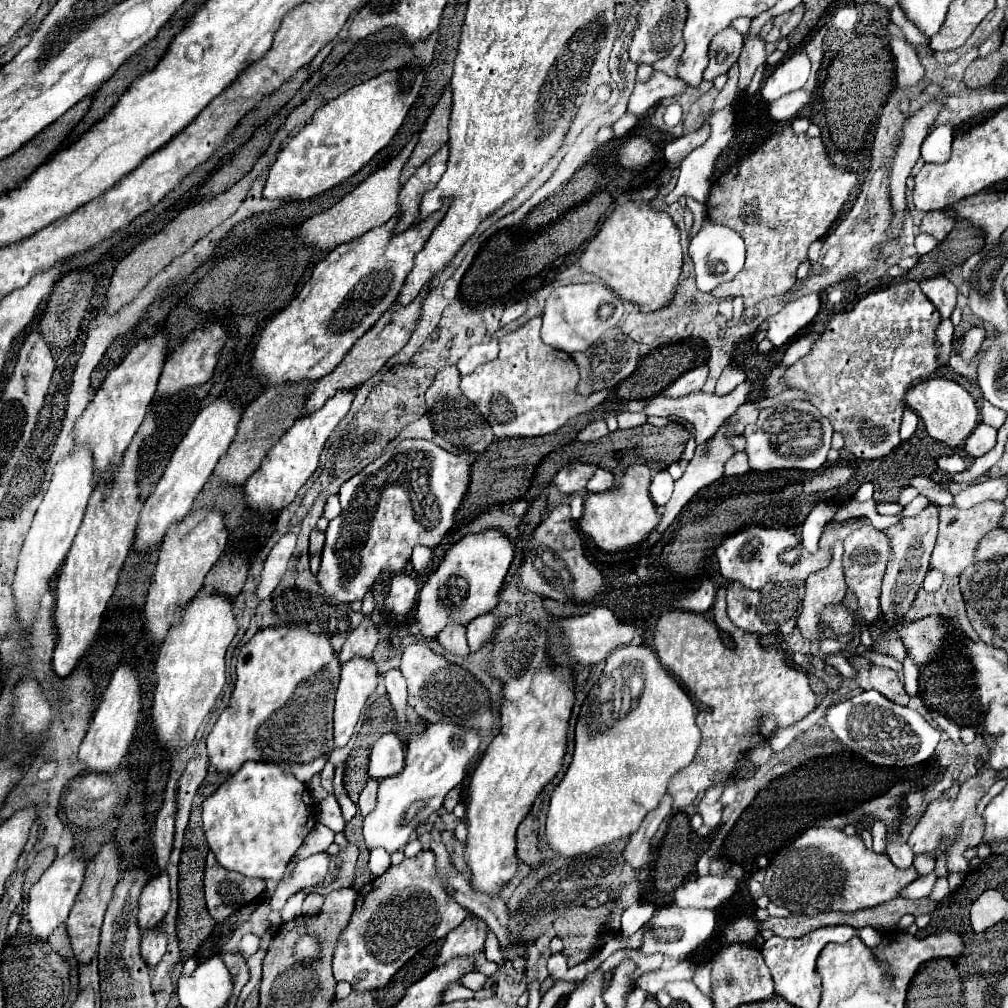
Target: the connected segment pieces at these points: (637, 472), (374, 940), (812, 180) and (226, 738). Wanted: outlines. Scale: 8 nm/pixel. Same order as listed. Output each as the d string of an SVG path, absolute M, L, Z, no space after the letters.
M631 465L627 473L619 479L619 485L615 489L609 489L603 493L589 493L585 497L583 517L579 519L581 531L591 535L593 541L609 553L627 551L639 545L659 525L659 519L661 519L661 515L657 513L657 507L651 501L649 485L651 485L649 467Z
M433 851L403 859L357 893L351 921L337 939L333 975L337 981L351 983L355 991L381 989L419 949L459 927L467 913L447 893L443 879L437 875Z
M781 125L769 139L765 139L753 153L735 163L725 175L719 177L717 185L711 185L707 197L707 217L713 223L727 225L743 237L747 245L747 261L741 273L731 281L713 289L715 297L741 295L745 305L751 307L761 299L785 295L795 285L797 267L807 259L807 249L813 241L823 239L831 223L843 213L845 205L857 191L857 177L845 167L835 167L827 155L821 137L807 137L805 133L795 135L791 125Z
M267 627L255 633L237 657L237 683L229 707L207 737L209 761L225 773L239 771L245 761L281 763L301 783L309 783L333 751L333 701L339 671L339 657L323 635L291 627Z

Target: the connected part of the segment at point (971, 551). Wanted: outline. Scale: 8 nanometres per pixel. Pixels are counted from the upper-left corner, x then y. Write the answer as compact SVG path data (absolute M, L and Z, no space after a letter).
M985 501L983 505L971 507L971 509L955 509L955 507L941 507L939 509L939 537L935 543L935 549L931 553L929 569L937 569L943 575L957 575L967 565L971 565L971 557L975 557L975 545L983 533L989 533L991 529L999 527L999 513L1003 513L1003 503L997 501Z

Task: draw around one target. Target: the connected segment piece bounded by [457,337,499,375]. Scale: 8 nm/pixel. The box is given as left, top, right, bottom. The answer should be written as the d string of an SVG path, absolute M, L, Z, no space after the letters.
M493 337L489 341L483 341L483 343L477 343L473 345L467 355L457 363L457 369L461 371L461 375L467 375L471 373L471 369L475 369L477 365L483 365L491 359L495 359L499 353L499 339Z

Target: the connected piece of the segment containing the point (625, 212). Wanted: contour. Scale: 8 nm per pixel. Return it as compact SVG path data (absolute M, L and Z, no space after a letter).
M627 201L617 205L609 219L583 251L581 269L601 277L621 299L635 303L643 313L653 313L667 307L677 291L681 275L681 243L679 229L663 211L653 211L649 205Z

